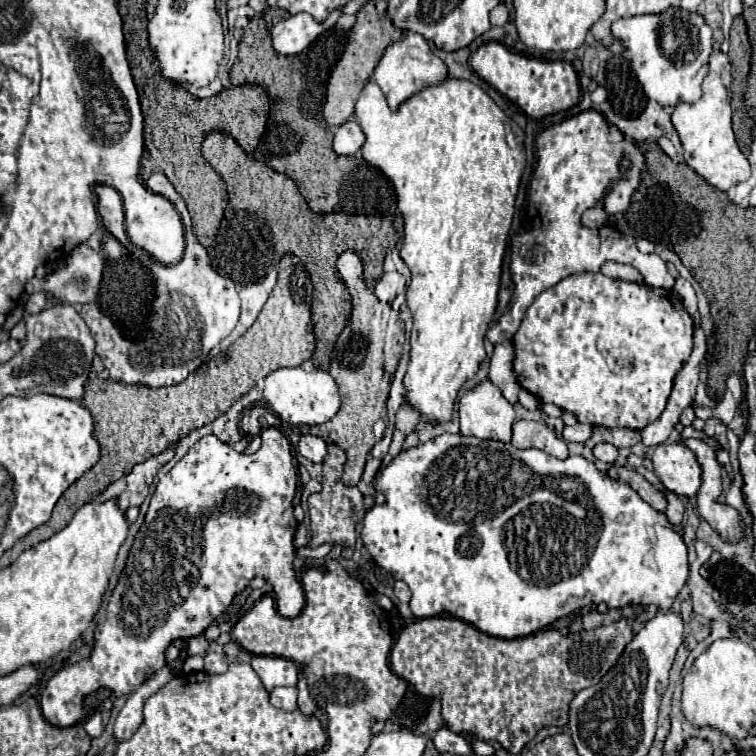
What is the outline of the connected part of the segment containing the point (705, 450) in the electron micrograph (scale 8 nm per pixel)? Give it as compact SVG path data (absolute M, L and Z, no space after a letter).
M685 440L685 446L689 446L703 468L703 484L697 494L697 512L701 518L709 522L709 526L725 540L725 542L739 542L743 538L745 526L741 526L739 512L719 502L721 496L721 464L717 462L717 456L711 446L707 446L701 440Z

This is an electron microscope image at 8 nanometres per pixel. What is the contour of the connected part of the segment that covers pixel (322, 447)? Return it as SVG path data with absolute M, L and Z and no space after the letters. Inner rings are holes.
M301 434L299 436L299 444L297 444L297 450L309 458L311 462L323 462L325 454L327 454L327 444L323 438L319 436L313 436L313 434Z

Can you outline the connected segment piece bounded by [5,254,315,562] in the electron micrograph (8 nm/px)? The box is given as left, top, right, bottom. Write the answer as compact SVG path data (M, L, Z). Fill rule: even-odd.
M285 254L279 262L277 284L263 310L259 312L255 324L227 350L219 352L217 358L205 362L201 368L189 374L181 384L167 388L149 388L115 380L97 380L97 392L93 392L87 384L81 402L93 416L95 438L101 446L101 458L87 474L83 474L83 484L79 478L77 482L73 482L73 486L69 486L69 490L61 496L61 502L57 502L57 506L53 508L51 520L21 538L11 548L11 556L9 552L5 554L7 560L15 562L21 552L29 550L29 546L35 546L37 542L43 542L57 530L65 528L69 524L69 518L73 518L73 514L85 502L91 502L95 496L99 496L107 488L107 484L127 474L137 462L145 462L145 458L161 454L177 440L187 436L191 430L201 428L225 414L235 400L239 400L257 384L257 380L265 378L277 368L293 368L309 360L315 350L311 290L313 284L303 262L293 254Z

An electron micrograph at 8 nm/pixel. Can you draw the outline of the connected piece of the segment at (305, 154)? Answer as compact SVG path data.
M253 16L253 18L249 20L249 24L245 26L243 40L239 42L239 56L237 56L237 60L235 60L235 64L233 64L231 72L229 72L229 74L231 74L231 84L233 84L233 86L241 86L241 82L245 82L245 84L259 84L261 88L267 90L269 100L271 100L271 112L269 112L269 126L271 126L271 128L267 126L261 142L259 142L259 146L255 148L255 160L259 160L259 162L263 160L269 168L273 168L273 170L277 170L277 172L285 172L291 180L295 180L295 184L299 186L303 198L307 200L307 204L309 204L309 208L311 208L313 212L317 212L317 214L329 214L329 212L343 212L343 214L391 214L391 212L395 212L395 208L397 208L397 194L395 194L393 186L389 184L389 180L385 178L385 174L383 174L379 168L367 164L361 156L339 156L339 154L335 154L333 148L331 148L333 132L329 130L329 126L327 126L327 122L323 120L323 114L321 114L323 102L325 102L325 88L327 88L327 80L329 80L329 74L331 74L331 68L333 68L333 66L337 64L337 60L341 58L341 54L343 54L343 50L345 50L345 44L347 44L347 40L349 40L347 36L349 36L349 32L339 32L339 30L333 28L333 30L327 30L325 34L321 34L321 38L315 40L315 42L313 42L307 50L303 50L301 54L281 56L281 54L277 54L277 52L273 50L273 46L271 46L271 34L269 34L269 30L267 30L265 20L263 20L261 16Z

